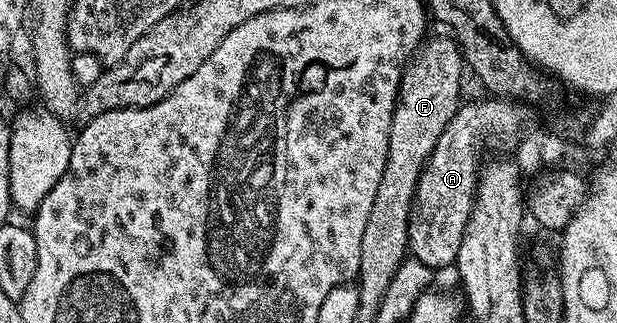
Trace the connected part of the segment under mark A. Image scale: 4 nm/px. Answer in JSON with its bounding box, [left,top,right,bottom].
[409,98,524,270]

